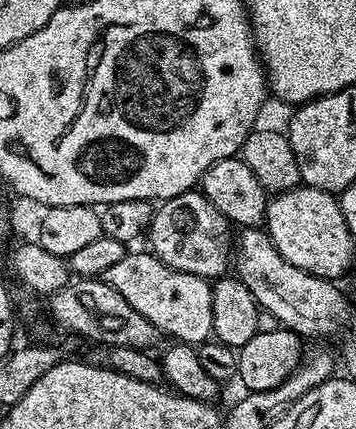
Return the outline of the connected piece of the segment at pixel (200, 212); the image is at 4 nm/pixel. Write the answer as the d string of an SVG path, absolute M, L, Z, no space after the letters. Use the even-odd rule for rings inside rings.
M191 190L171 200L163 200L155 207L150 220L149 251L170 268L207 278L227 275L232 264L232 225L208 202L201 191Z

